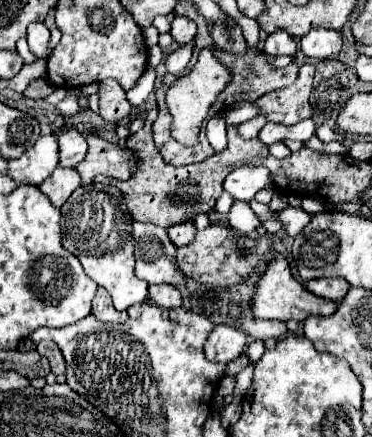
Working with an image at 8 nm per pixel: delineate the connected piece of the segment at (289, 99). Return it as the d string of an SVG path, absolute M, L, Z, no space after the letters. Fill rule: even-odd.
M304 64L299 69L299 79L296 79L291 87L285 87L285 89L259 97L255 103L261 111L261 115L267 121L283 123L283 125L295 125L303 119L311 118L314 110L309 98L314 74L315 66Z

